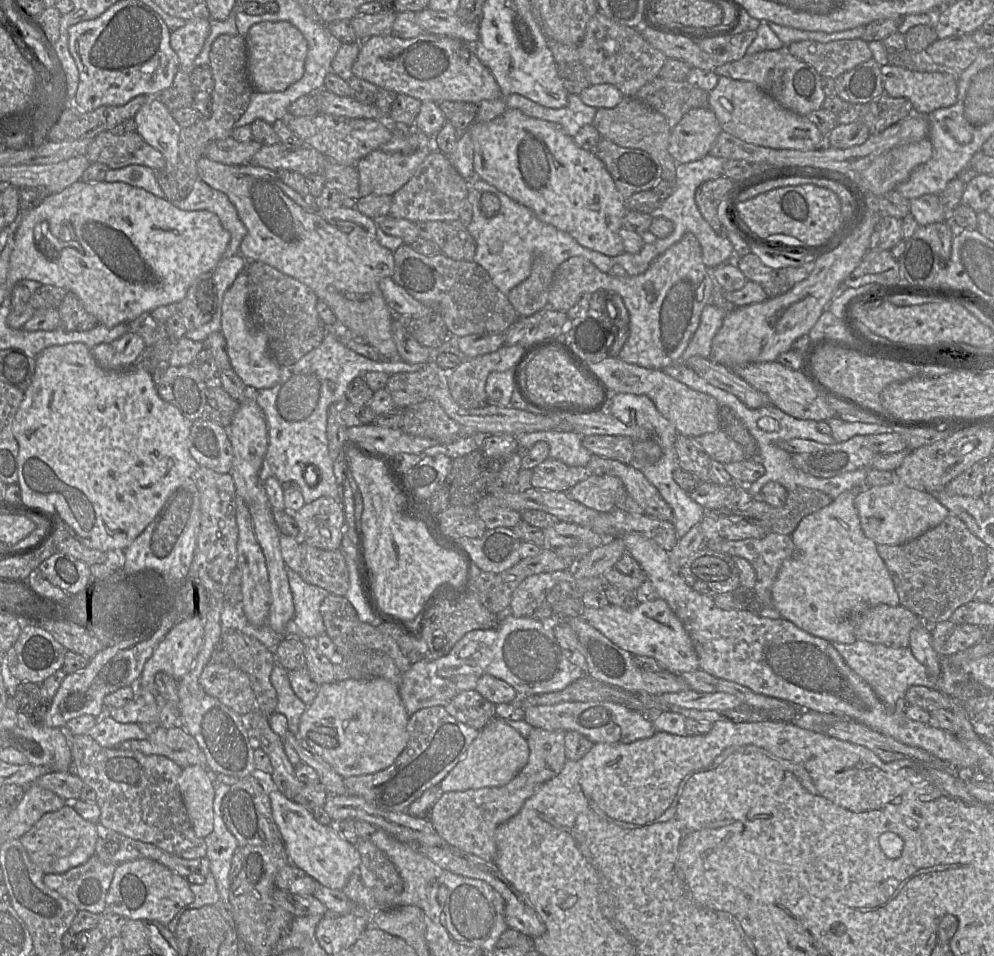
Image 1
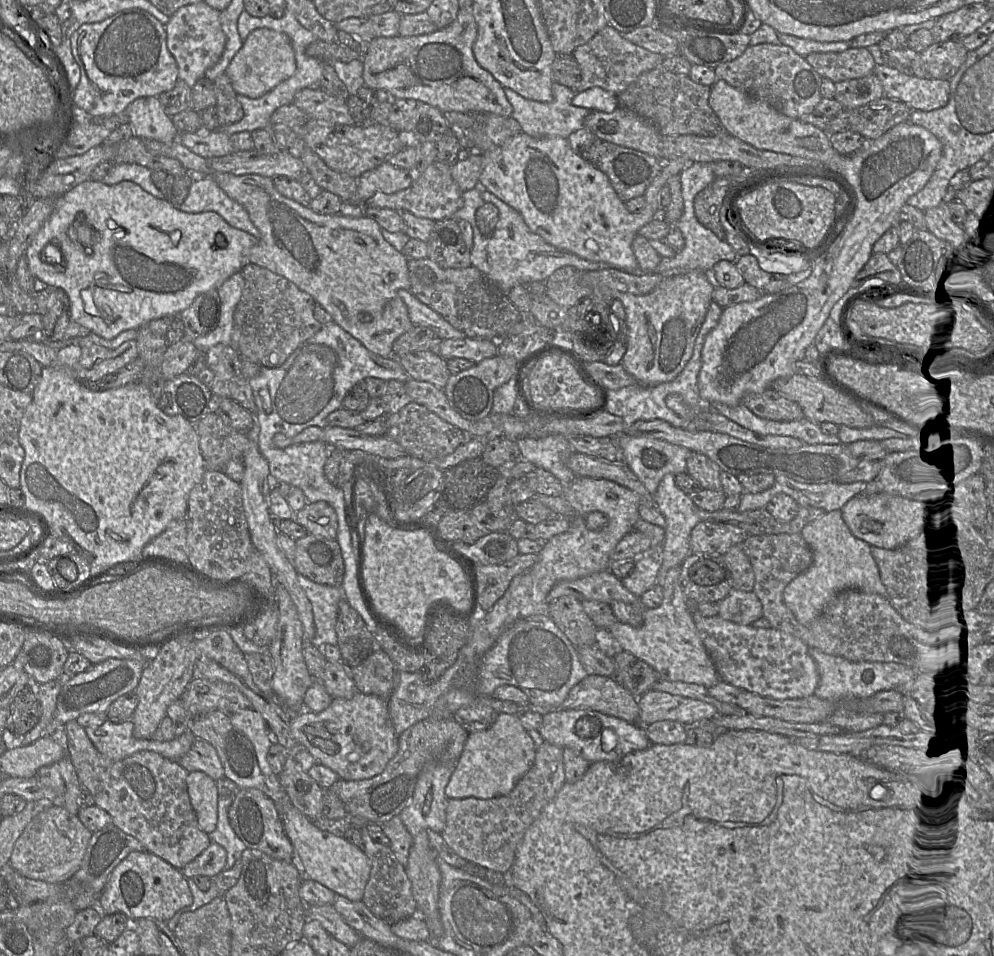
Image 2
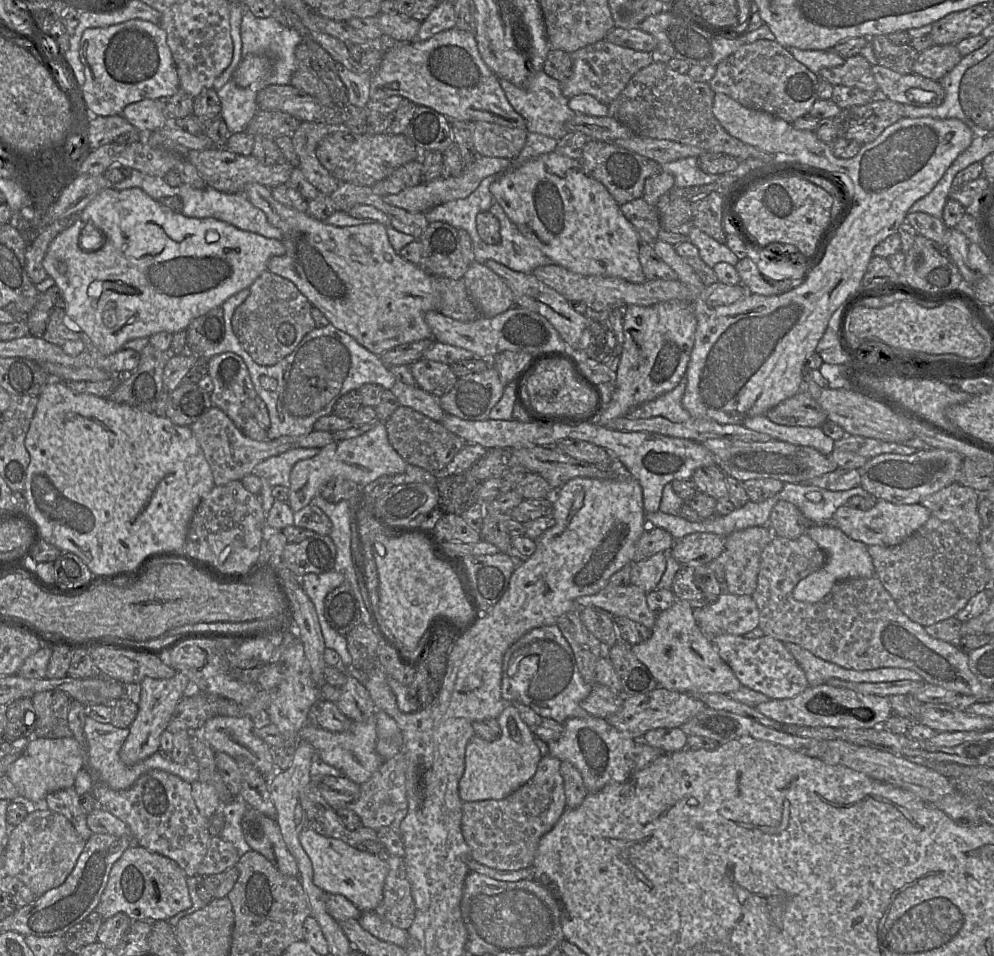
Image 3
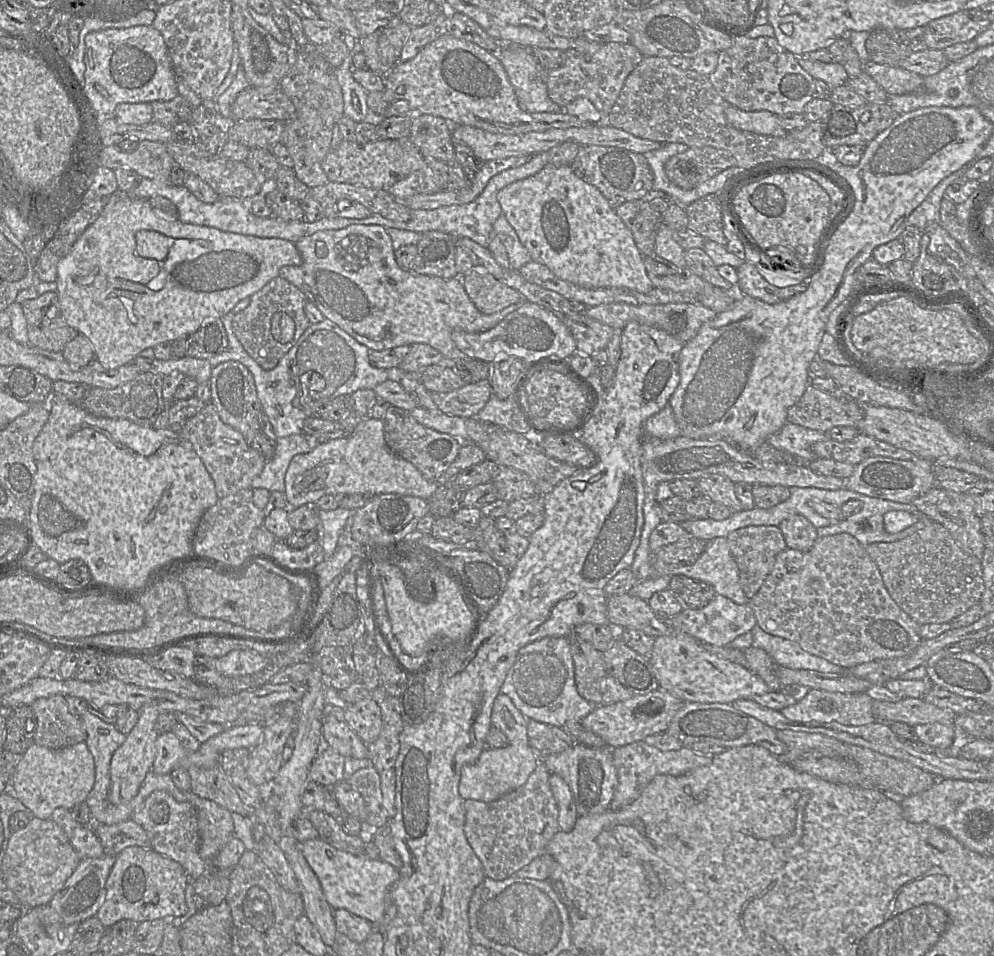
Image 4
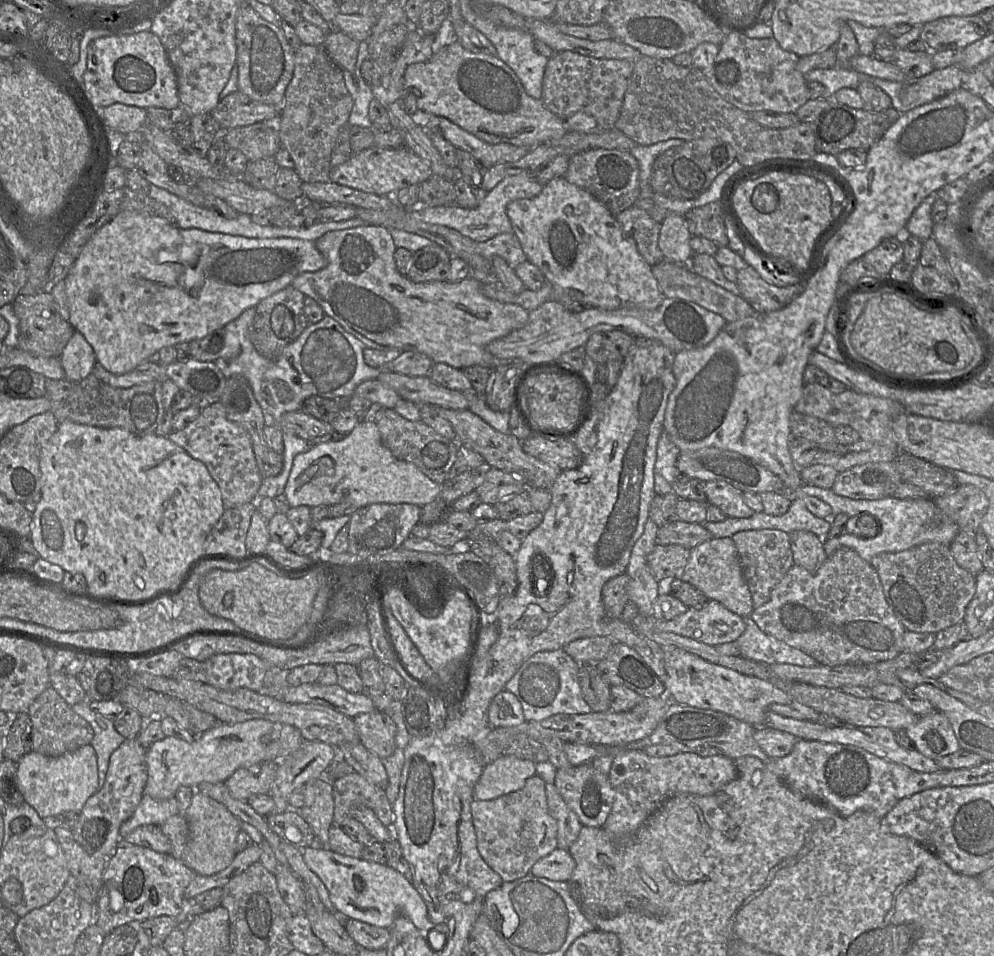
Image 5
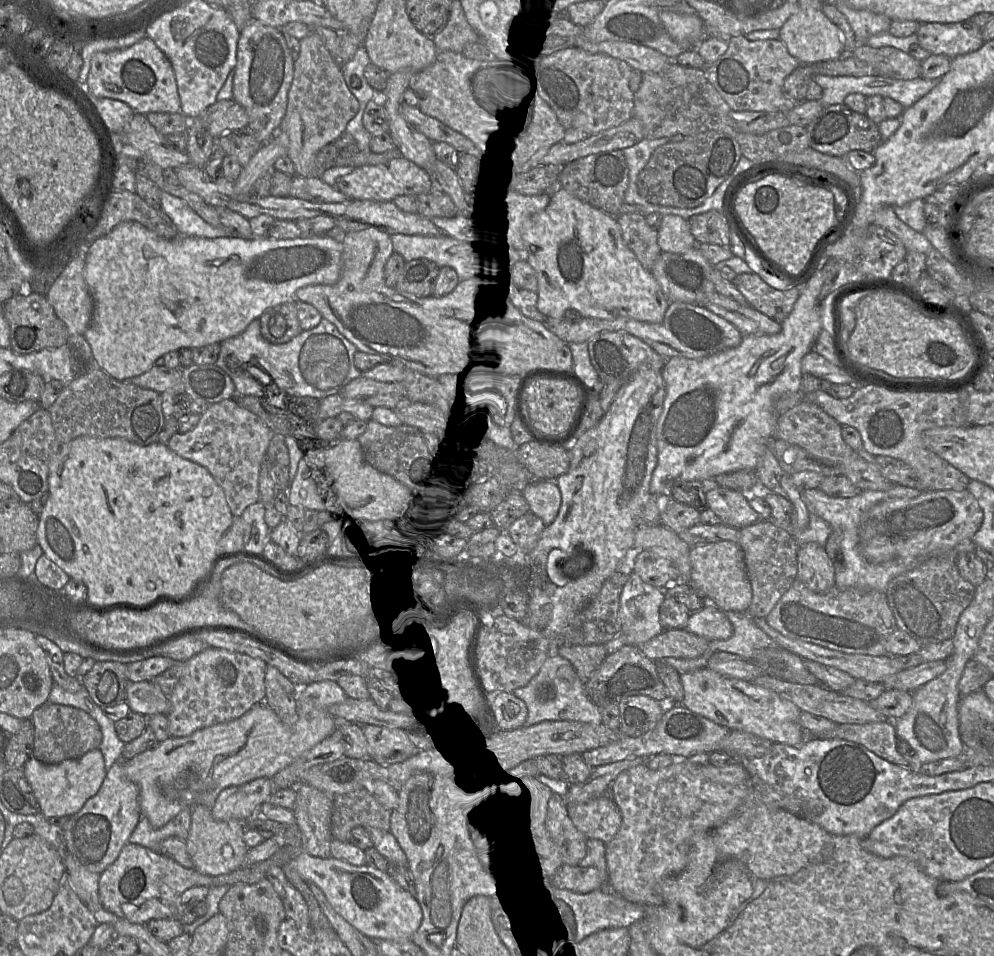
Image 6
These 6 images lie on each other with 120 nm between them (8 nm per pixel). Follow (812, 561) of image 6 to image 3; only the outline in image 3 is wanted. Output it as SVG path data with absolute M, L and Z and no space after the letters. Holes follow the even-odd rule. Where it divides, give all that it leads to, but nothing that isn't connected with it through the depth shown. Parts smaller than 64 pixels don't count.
M780 500L772 508L769 527L774 535L797 539L806 533L809 526L799 508L788 501Z

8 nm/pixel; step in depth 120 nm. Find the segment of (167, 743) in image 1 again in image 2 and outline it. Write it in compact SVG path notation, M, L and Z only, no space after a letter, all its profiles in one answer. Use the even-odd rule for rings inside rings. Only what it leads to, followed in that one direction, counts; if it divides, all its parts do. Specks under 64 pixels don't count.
M196 738L190 750L178 763L188 772L201 771L217 781L225 777L225 771L216 749L207 741Z

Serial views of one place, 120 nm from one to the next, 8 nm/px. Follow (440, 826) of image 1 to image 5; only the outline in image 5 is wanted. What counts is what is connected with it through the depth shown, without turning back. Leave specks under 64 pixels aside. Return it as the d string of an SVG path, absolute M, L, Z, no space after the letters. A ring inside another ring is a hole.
M535 774L518 791L494 800L474 800L471 803L478 851L504 882L512 882L530 874L538 860L557 848L558 827L548 812L545 785L546 782Z

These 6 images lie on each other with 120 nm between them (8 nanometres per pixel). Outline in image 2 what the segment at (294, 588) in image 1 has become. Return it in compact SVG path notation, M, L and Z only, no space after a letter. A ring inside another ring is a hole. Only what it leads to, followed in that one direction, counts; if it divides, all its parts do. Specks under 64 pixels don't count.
M299 573L297 580L312 606L315 624L312 644L316 647L324 644L337 645L335 625L339 602L343 599L342 585L336 587L317 584Z

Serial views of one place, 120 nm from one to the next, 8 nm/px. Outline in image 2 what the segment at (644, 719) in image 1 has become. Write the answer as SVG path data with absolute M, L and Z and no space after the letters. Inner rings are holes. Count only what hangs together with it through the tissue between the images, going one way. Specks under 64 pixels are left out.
M556 709L547 712L543 714L538 731L546 742L561 748L575 749L590 764L618 762L625 755L645 750L651 745L644 726L591 709Z

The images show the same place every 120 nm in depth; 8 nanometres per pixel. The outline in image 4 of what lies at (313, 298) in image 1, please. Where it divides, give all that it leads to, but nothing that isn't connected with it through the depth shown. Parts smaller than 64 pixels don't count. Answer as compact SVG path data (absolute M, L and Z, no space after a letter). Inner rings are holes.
M279 276L270 280L250 298L250 304L233 318L233 332L247 354L259 366L272 370L311 325L305 313L308 298L300 289Z

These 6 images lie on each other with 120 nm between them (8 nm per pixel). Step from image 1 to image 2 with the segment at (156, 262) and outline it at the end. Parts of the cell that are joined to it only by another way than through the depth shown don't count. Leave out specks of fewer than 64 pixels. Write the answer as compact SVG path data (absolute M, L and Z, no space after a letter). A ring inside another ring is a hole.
M85 180L55 200L55 207L26 248L24 254L31 274L48 287L61 288L70 301L72 319L105 339L113 339L129 329L138 329L151 320L165 316L179 317L195 298L217 289L248 262L248 250L259 239L230 226L214 211L188 213L174 207L167 199L158 199L132 181L108 185ZM59 250L62 262L54 263L48 251Z

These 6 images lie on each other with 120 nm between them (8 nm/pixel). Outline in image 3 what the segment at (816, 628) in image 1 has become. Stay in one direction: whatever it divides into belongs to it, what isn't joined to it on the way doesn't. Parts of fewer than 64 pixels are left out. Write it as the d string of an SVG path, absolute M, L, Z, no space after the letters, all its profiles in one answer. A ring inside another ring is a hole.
M814 524L808 527L806 534L825 552L827 560L821 569L809 574L794 587L792 595L797 601L816 603L830 592L837 581L875 576L875 568L868 553L867 545L851 539L838 527Z

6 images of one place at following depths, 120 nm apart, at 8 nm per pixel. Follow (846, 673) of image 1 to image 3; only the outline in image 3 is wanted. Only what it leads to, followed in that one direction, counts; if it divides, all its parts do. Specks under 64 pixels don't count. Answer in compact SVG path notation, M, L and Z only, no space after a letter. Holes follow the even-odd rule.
M723 634L710 640L741 684L766 695L769 699L793 698L809 687L805 673L795 658L783 642L773 637L763 635L747 639L741 635Z

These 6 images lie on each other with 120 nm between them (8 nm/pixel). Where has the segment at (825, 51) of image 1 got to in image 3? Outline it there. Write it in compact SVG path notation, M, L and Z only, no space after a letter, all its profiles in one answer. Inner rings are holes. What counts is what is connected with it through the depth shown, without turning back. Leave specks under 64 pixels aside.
M860 54L845 59L835 67L825 67L819 72L833 86L856 87L867 92L878 92L878 85L871 71L872 65Z

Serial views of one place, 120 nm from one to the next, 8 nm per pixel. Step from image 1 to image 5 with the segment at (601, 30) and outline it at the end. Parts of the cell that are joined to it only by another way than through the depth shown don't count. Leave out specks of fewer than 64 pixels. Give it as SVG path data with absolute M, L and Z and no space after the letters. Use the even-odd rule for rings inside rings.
M569 50L555 52L545 67L542 100L562 119L581 111L592 115L599 129L613 129L623 106L634 63L629 59L588 57Z

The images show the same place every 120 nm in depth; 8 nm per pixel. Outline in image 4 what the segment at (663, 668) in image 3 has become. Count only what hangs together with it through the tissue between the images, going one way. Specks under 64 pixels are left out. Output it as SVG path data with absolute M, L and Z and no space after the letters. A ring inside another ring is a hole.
M675 632L655 638L648 661L659 683L659 689L669 692L683 702L732 704L736 700L750 700L755 695L770 692L770 688L761 678L738 664L710 653L701 642L684 632Z

